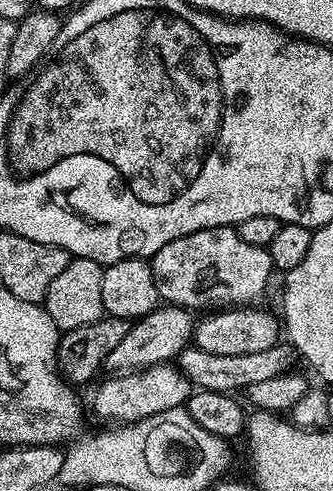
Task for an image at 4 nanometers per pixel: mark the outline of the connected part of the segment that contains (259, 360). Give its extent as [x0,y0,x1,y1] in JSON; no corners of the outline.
[175,343,299,395]

